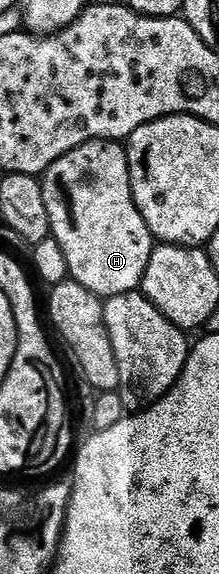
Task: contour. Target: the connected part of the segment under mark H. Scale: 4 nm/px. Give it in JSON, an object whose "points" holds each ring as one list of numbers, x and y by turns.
{"points":[[94,139,84,143,78,149,58,157,58,161,54,161,54,165,44,172,42,182,46,213,50,213,51,238,56,239,58,245,62,245,62,253,66,253,69,276,105,301,136,291,143,284,146,265,150,265,154,240,132,196,125,144,110,139]]}

